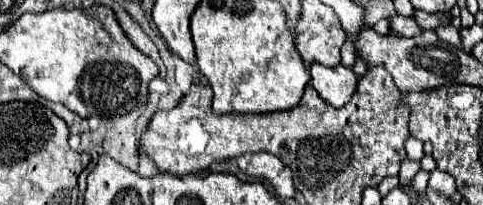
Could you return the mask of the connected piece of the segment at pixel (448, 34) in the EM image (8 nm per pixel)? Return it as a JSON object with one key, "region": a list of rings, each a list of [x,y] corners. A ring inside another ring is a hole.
{"region":[[[440,26],[440,28],[436,28],[436,34],[444,40],[444,42],[448,42],[448,44],[452,44],[452,46],[456,46],[456,48],[460,48],[460,50],[464,50],[462,48],[462,40],[460,40],[460,32],[454,28],[454,26]]]}

